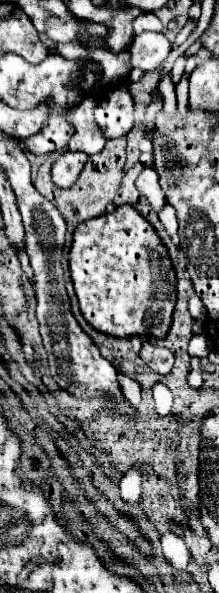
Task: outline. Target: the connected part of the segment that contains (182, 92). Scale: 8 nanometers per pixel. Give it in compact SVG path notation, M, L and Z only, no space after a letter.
M182 75L180 83L176 85L176 95L178 95L178 111L186 115L186 105L188 105L188 75Z

